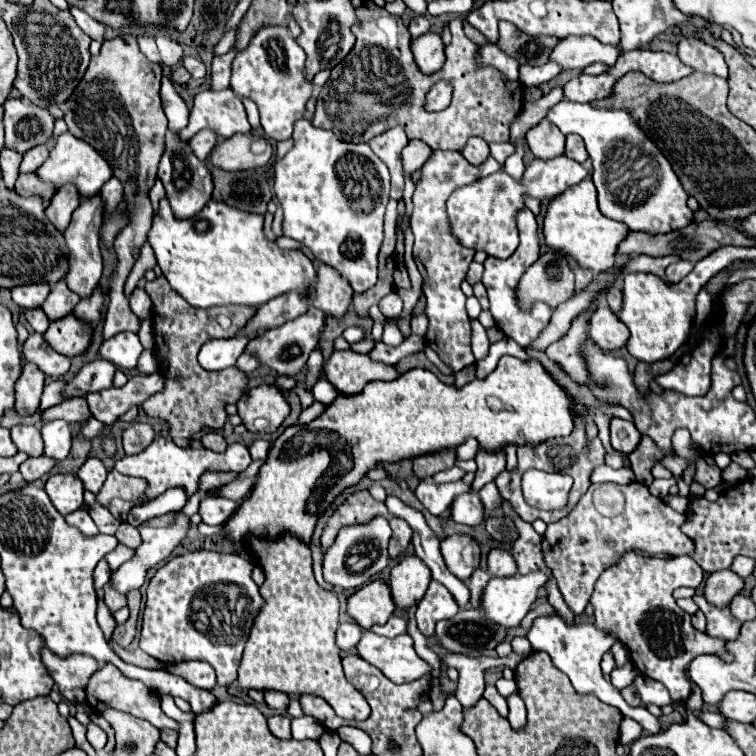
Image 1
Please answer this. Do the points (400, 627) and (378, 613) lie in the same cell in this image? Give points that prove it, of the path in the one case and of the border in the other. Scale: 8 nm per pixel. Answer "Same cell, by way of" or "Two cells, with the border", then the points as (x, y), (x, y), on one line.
Two cells, with the border (371, 629), (373, 626), (386, 624), (389, 621), (389, 618), (395, 613)

